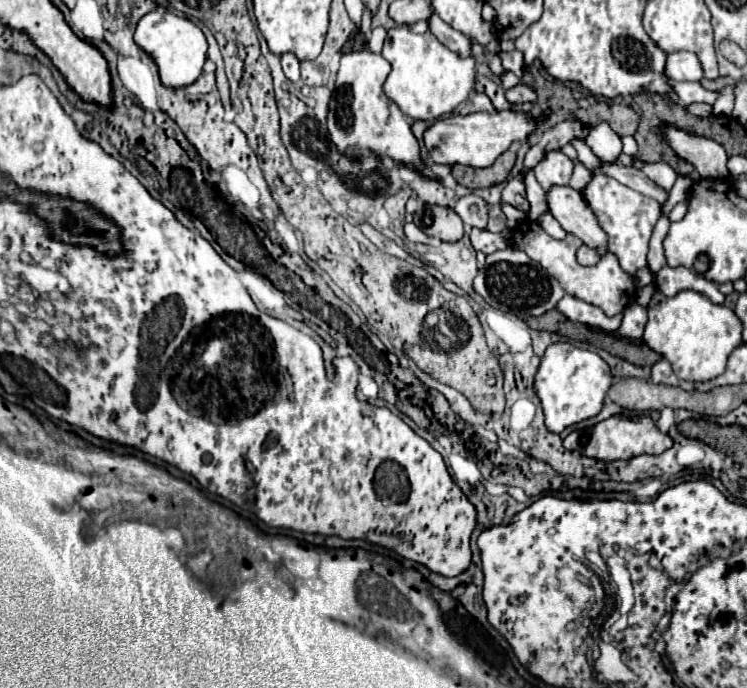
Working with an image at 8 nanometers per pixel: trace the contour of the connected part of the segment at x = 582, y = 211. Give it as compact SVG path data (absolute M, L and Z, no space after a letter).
M555 185L549 187L545 199L547 211L561 223L567 233L577 235L585 245L597 249L601 255L607 253L607 237L589 205L583 201L581 192L569 185Z

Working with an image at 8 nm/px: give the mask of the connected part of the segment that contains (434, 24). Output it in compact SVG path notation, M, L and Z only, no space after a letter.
M431 13L431 19L427 19L429 23L429 31L445 45L449 47L451 51L459 53L459 55L471 55L471 45L469 45L469 39L461 33L461 31L455 31L451 25L443 23L443 19L439 19L439 15Z

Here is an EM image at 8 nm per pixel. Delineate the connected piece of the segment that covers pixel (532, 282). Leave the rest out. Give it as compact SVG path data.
M501 249L487 257L485 269L481 269L473 281L473 289L495 309L515 313L521 319L527 319L529 315L543 315L557 307L559 299L565 295L561 285L533 259L529 259L527 253L519 249Z

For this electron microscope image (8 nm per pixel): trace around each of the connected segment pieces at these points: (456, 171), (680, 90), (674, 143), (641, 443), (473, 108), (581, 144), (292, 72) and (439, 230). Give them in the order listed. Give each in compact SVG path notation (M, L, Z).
M505 151L503 155L499 155L499 159L491 167L473 169L473 167L465 167L465 165L453 165L451 173L457 179L457 183L461 183L469 189L491 187L491 185L497 185L507 179L509 171L513 169L513 163L515 163L515 153Z
M671 79L667 83L671 83L671 89L679 95L679 101L681 101L683 107L687 107L691 103L709 103L709 105L713 105L717 95L719 95L717 91L713 93L713 91L703 89L699 83L677 83L677 81L671 81Z
M665 127L661 129L661 133L681 159L693 163L693 167L703 179L725 181L729 177L727 153L719 143L705 137L697 137L693 133L685 133L675 127Z
M613 415L589 429L587 443L583 445L581 453L585 457L593 457L593 459L601 459L601 461L617 461L617 459L631 459L631 457L643 455L643 453L659 455L659 453L671 449L671 445L673 445L671 437L661 433L649 415L641 415L641 421L633 421L625 415Z
M473 93L461 107L459 107L459 113L461 115L469 115L469 113L479 113L479 111L487 111L487 113L493 113L495 107L491 103L491 99L483 93Z
M573 139L571 145L577 149L577 159L579 159L589 171L597 171L597 169L603 165L603 161L587 147L587 143L585 143L583 139Z
M283 53L281 55L281 67L283 67L283 73L287 75L287 79L299 81L299 59L295 59L295 55Z
M429 205L427 209L431 213L431 223L423 231L429 237L437 237L441 241L459 241L463 237L463 221L453 209L439 205Z

